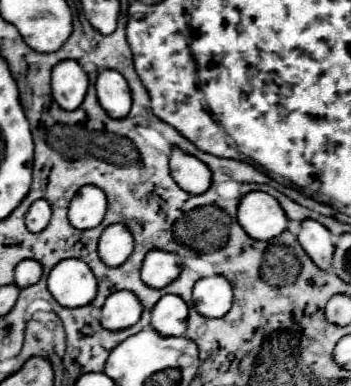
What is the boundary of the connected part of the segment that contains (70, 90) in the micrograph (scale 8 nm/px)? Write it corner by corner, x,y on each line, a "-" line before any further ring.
63,60
51,72
51,92
63,110
75,110
85,98
87,74
75,60

